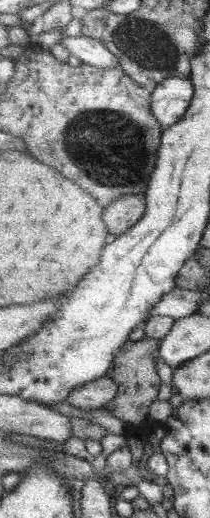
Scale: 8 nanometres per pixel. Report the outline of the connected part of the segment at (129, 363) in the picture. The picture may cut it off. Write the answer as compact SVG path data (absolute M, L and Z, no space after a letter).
M142 338L139 341L129 341L123 344L115 363L111 366L106 376L111 377L119 385L119 394L107 404L106 409L116 418L123 420L127 425L127 436L148 439L160 425L160 422L150 418L150 408L158 400L160 392L160 376L156 370L156 356L160 356L160 342L153 338Z

